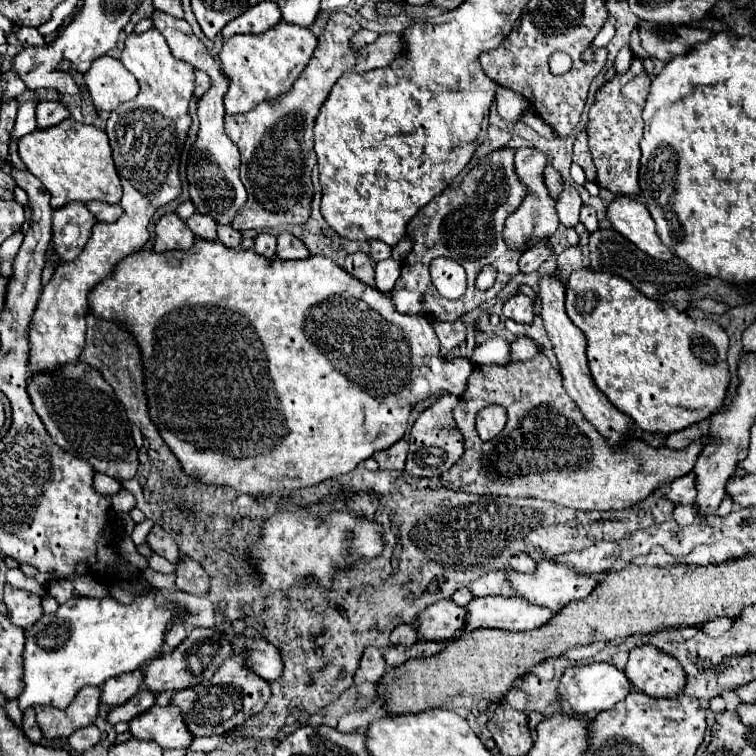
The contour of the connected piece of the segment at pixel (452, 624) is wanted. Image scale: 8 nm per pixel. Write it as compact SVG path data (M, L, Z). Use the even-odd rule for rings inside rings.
M444 599L438 603L432 603L432 607L426 607L416 619L416 631L422 639L438 641L444 637L452 637L458 629L464 627L464 607L458 607L456 603Z

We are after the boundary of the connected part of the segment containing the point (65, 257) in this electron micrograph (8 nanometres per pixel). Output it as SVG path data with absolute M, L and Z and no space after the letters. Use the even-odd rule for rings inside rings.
M72 201L52 215L52 243L62 261L72 261L84 249L96 219L84 203Z

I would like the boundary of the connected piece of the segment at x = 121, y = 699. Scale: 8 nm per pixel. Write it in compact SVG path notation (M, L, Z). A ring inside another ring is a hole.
M136 669L128 675L120 675L120 677L114 677L110 681L104 683L102 687L102 701L106 705L122 705L126 703L132 695L136 695L136 691L140 689L140 685L144 683L144 669Z

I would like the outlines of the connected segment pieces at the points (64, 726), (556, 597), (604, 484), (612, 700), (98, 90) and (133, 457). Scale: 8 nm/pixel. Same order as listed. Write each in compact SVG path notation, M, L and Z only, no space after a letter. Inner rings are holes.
M84 687L66 711L50 705L36 705L36 721L48 741L68 739L74 731L88 727L100 711L100 689Z
M552 561L538 563L538 569L532 575L524 575L524 573L516 573L516 571L508 569L506 579L512 587L512 595L520 595L520 599L528 599L528 603L540 603L544 607L552 607L554 611L558 611L560 607L564 607L570 601L584 599L598 583L596 575L574 573L572 569L558 565L558 563L552 563Z
M536 355L526 363L506 363L506 365L476 365L468 377L468 387L454 407L456 425L464 437L464 455L448 471L442 473L440 481L444 487L462 489L466 493L484 493L484 495L508 495L508 497L536 497L552 501L572 509L584 511L620 511L630 509L644 501L658 487L686 475L692 471L700 451L710 441L708 433L692 441L680 451L668 447L652 447L640 437L630 435L620 447L610 447L608 441L596 431L596 427L582 415L574 399L566 393L562 385L562 375L550 365L546 355ZM488 405L500 405L506 409L508 421L504 431L490 439L482 441L476 431L476 415Z
M590 663L582 667L568 667L558 683L558 699L568 701L574 715L592 717L596 713L612 709L618 701L622 701L630 693L630 681L622 671L608 663Z
M108 55L92 63L88 73L84 73L84 81L96 111L114 111L120 103L132 101L138 95L134 75L126 71L120 59Z
M78 361L52 371L42 371L40 375L30 377L28 395L34 411L46 425L56 445L78 459L88 461L98 473L110 475L120 483L132 479L138 469L138 455L130 435L130 421L124 405L116 399L112 387L98 373L98 369Z

